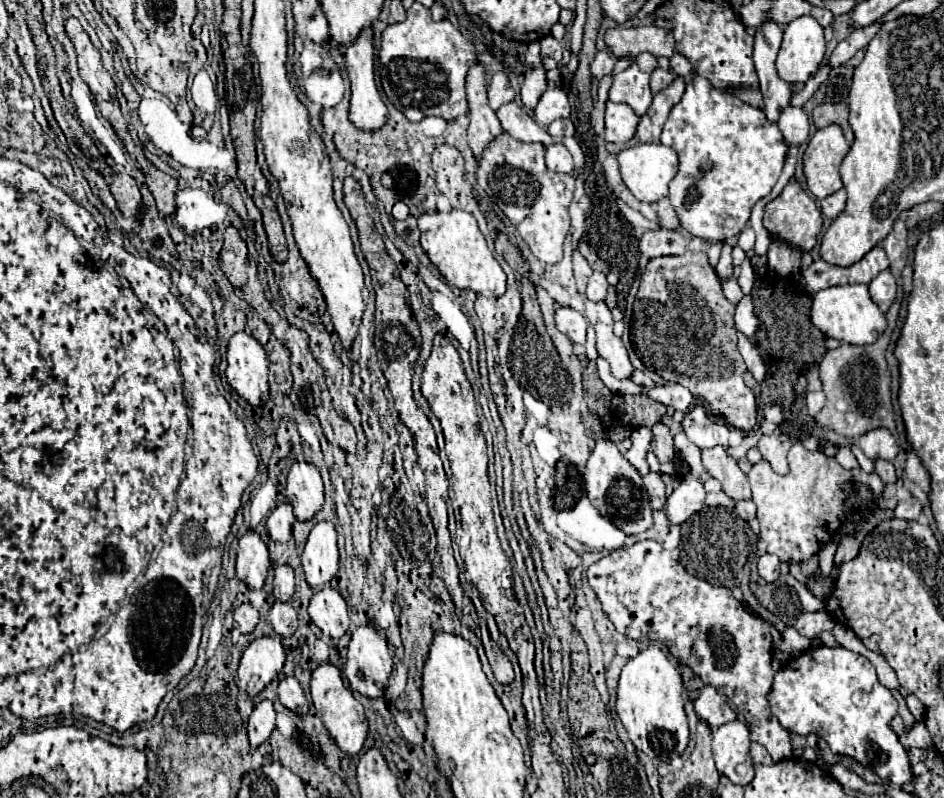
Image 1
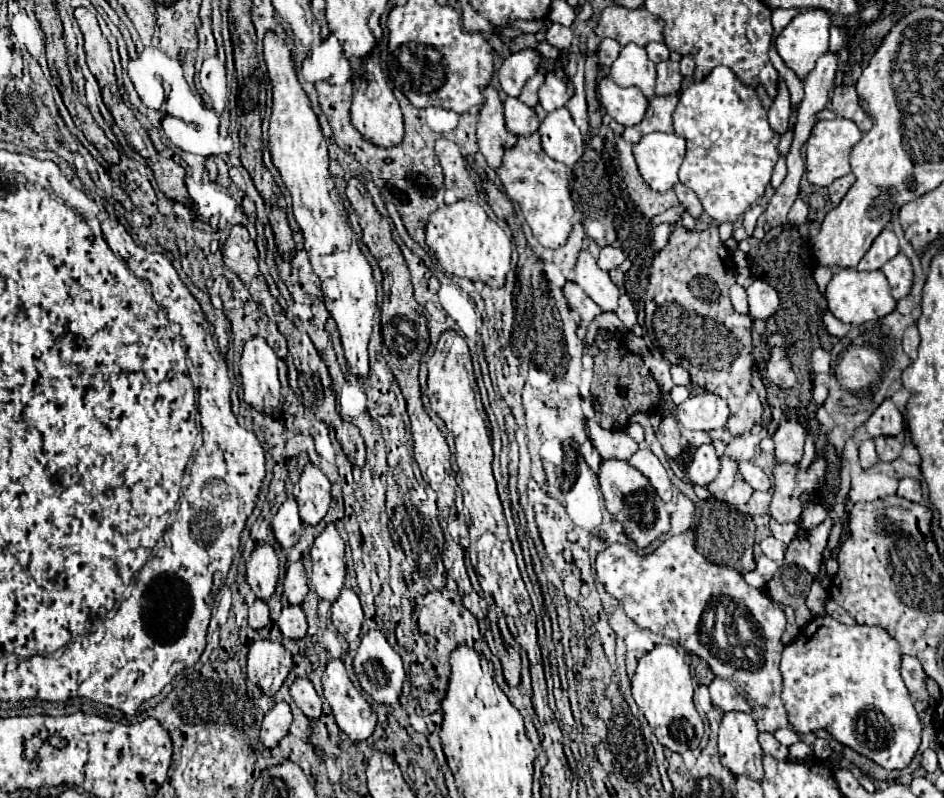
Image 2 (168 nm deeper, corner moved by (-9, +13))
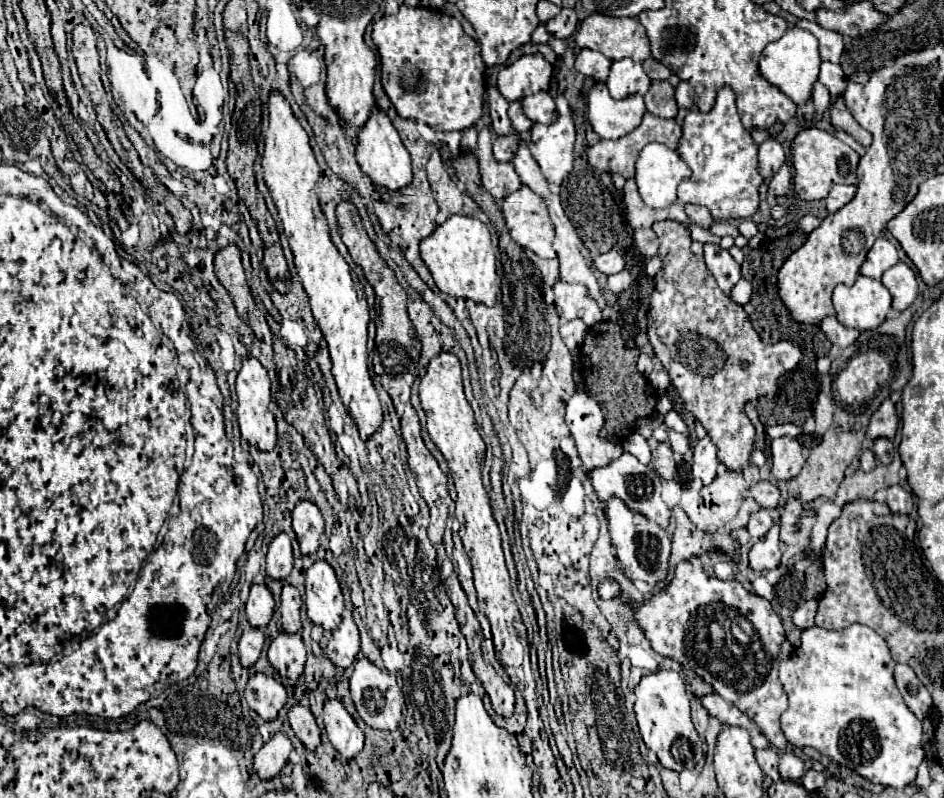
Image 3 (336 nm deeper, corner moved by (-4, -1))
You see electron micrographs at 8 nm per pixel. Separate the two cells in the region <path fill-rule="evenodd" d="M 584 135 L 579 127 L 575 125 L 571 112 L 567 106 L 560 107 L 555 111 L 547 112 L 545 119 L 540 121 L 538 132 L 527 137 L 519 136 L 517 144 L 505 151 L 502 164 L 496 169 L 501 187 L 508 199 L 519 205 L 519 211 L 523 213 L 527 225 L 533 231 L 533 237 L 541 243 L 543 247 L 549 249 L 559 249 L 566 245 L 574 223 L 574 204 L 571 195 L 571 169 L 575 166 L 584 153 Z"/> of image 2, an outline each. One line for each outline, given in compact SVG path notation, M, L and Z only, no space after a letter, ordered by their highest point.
M567 106L547 112L538 128L543 151L571 170L584 153L584 135L575 125Z
M538 132L527 137L519 136L517 144L505 151L502 164L496 169L501 187L508 199L519 205L533 237L543 247L559 249L566 245L574 223L574 204L571 195L571 171L564 163L548 157L540 145Z

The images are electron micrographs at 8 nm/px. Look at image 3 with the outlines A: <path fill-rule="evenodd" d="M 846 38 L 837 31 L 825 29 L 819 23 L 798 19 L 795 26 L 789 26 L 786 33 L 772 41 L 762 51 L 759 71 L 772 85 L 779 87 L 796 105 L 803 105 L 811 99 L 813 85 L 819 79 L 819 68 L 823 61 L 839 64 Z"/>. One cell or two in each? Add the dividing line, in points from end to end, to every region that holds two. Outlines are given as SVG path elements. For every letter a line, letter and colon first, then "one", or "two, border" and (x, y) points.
A: two, border (794, 26), (808, 30), (815, 37), (818, 41), (820, 57), (823, 60)

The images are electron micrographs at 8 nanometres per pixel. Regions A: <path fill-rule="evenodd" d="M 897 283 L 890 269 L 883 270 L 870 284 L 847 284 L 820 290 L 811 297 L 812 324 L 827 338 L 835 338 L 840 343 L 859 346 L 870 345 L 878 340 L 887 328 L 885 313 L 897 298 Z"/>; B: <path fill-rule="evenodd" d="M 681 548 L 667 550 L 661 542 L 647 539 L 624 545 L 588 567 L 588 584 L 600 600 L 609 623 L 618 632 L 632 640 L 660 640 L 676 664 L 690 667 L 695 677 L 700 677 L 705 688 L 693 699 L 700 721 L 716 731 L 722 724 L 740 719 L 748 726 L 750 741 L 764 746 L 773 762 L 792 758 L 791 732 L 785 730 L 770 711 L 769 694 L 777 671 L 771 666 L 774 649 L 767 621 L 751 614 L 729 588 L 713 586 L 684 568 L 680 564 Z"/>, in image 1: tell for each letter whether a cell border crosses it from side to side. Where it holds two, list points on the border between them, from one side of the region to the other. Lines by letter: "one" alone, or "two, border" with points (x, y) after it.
A: two, border (867, 284), (871, 299), (884, 313)
B: two, border (705, 685), (711, 685), (732, 706), (737, 718)

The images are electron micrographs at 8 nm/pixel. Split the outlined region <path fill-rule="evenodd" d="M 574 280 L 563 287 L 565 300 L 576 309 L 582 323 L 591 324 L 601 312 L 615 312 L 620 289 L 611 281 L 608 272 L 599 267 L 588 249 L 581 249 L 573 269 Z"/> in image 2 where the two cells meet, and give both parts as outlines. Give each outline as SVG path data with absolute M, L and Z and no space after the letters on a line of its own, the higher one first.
M581 249L572 275L574 283L601 307L602 312L615 312L620 289L611 281L609 273L599 267L596 258L588 249Z
M567 280L563 287L563 293L569 306L576 309L585 325L591 324L595 316L602 312L601 307L577 283L574 283L574 280Z

